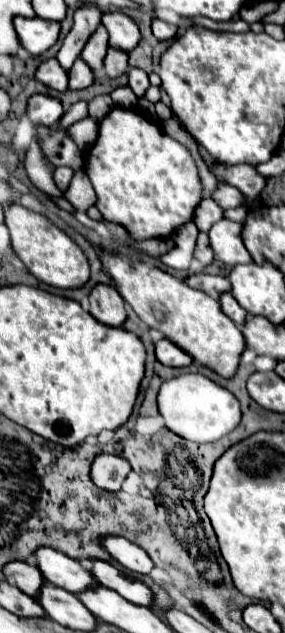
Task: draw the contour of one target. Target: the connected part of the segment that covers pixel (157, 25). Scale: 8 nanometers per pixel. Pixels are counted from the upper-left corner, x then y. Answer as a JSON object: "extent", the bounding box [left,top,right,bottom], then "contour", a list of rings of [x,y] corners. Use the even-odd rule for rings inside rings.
{"extent":[153,19,177,41],"contour":[[[155,19],[155,21],[153,21],[153,35],[155,35],[157,39],[161,39],[161,41],[171,39],[171,37],[175,35],[175,31],[177,31],[177,27],[171,25],[171,23],[165,23],[165,21],[161,21],[161,19]]]}

